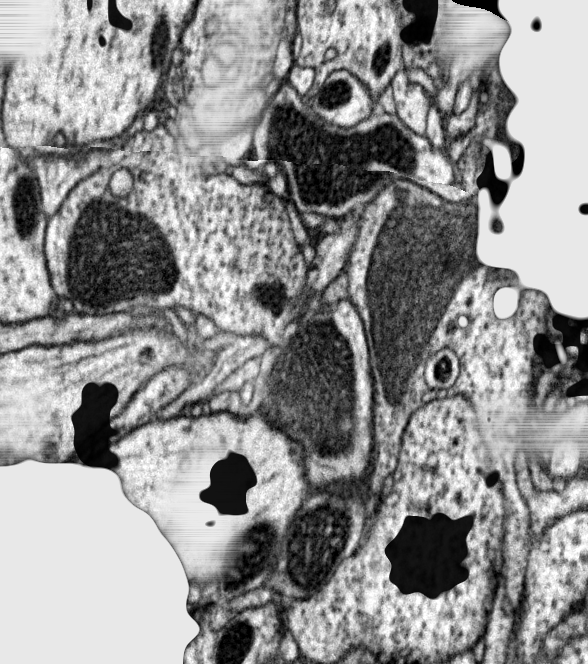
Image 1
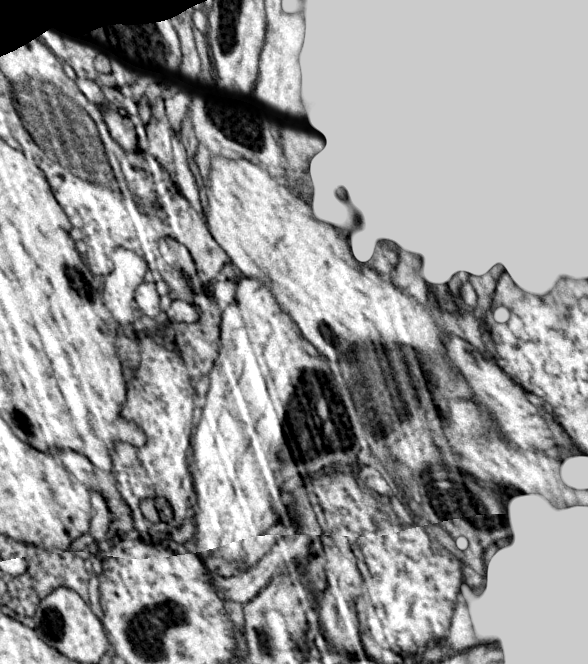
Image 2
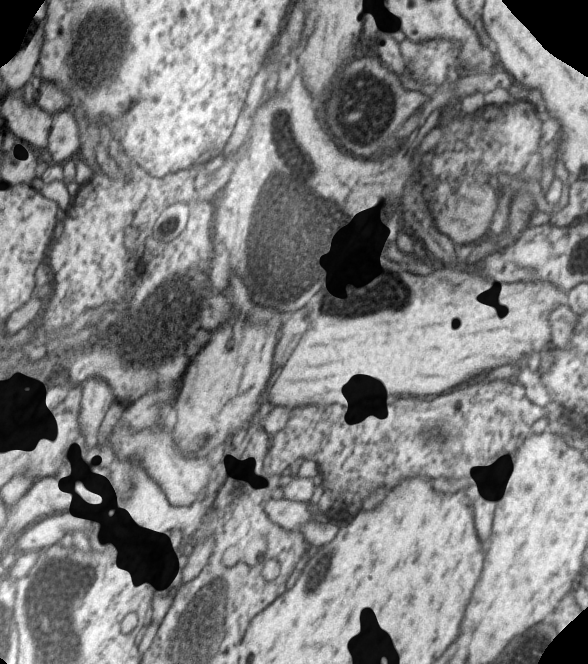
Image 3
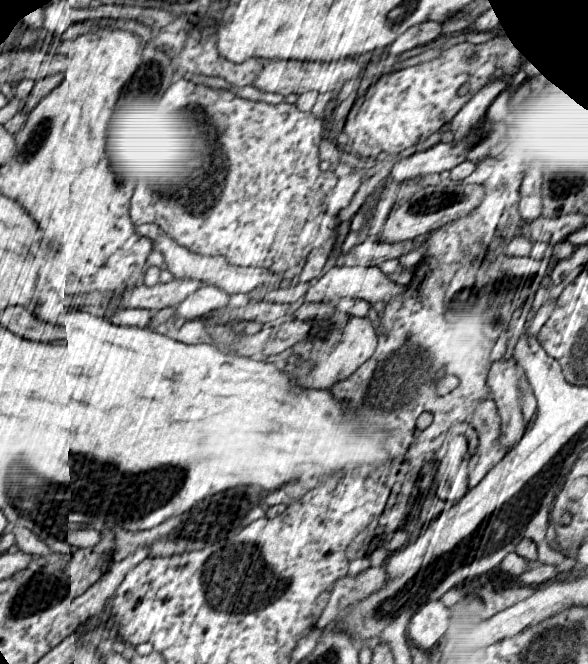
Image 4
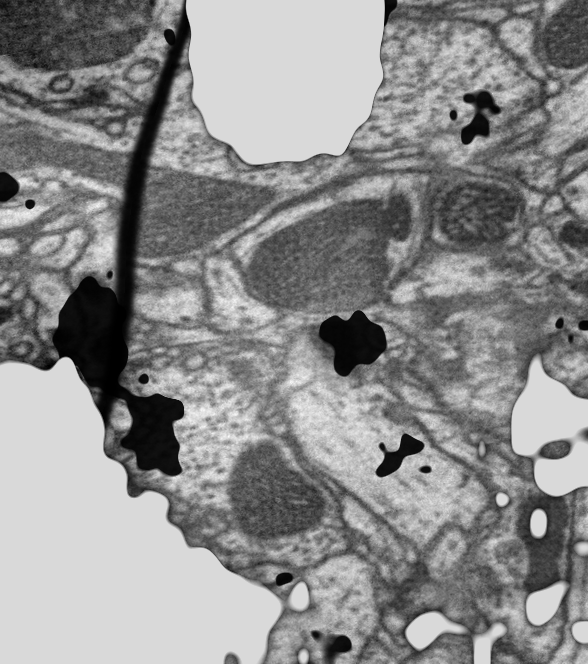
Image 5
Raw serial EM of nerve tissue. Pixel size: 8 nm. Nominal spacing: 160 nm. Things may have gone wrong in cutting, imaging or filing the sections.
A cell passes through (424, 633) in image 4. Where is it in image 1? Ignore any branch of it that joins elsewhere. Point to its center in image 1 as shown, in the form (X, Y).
(565, 461)

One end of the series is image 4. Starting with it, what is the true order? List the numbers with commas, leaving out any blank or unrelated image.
4, 1, 5, 3, 2

